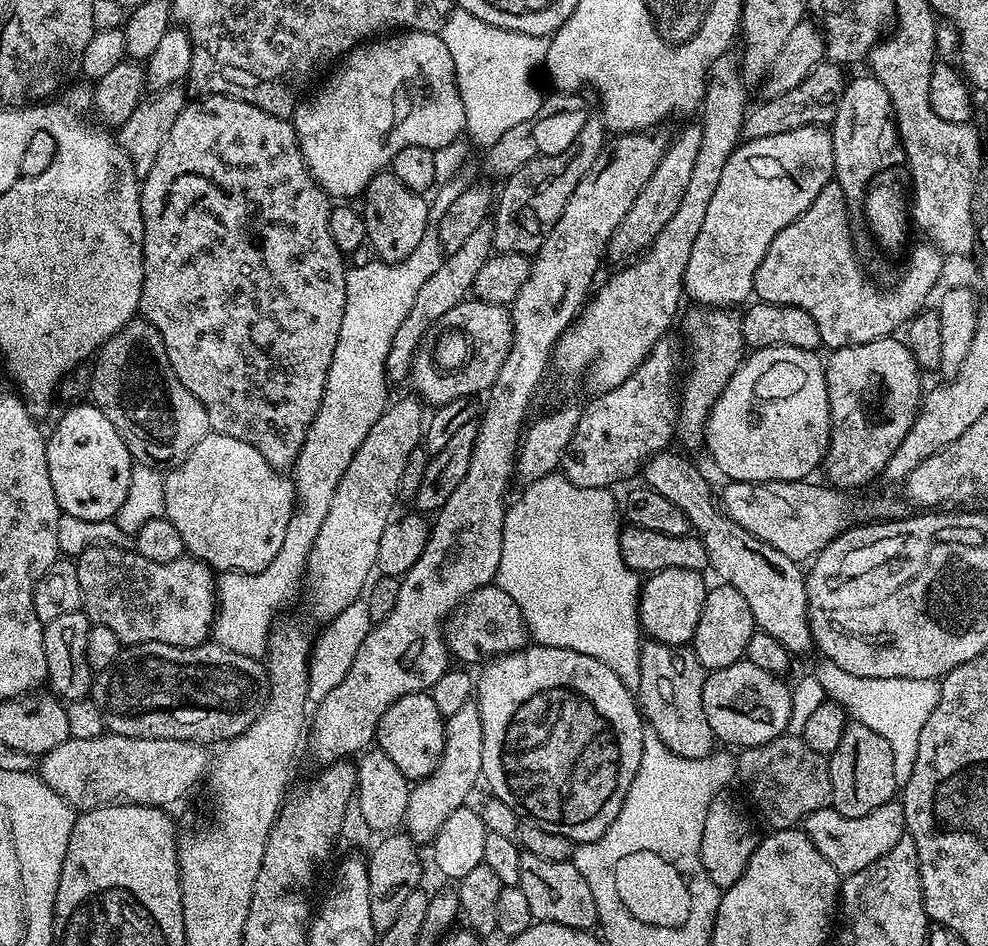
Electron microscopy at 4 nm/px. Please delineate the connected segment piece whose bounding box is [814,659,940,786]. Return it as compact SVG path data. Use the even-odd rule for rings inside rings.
M821 659L819 663L814 675L825 697L837 700L855 723L870 726L874 734L882 734L890 742L890 750L894 750L894 778L897 785L903 786L910 778L910 770L914 770L914 758L918 758L922 726L926 726L926 718L938 706L939 683L922 678L862 678L842 670L833 660Z

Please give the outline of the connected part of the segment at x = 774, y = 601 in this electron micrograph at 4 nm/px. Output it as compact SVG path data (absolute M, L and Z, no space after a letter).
M672 451L656 452L646 461L642 469L643 483L674 502L674 506L686 514L695 535L706 546L708 568L716 571L723 583L734 586L734 590L738 590L738 594L750 602L750 614L754 614L759 631L782 642L790 654L811 649L813 642L808 625L808 586L801 565L725 514L707 478L686 457Z

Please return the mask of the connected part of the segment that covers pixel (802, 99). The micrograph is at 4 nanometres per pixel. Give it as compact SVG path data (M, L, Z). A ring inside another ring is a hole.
M821 62L802 78L802 82L794 90L790 90L781 96L761 99L761 104L757 108L749 107L747 109L744 125L740 131L744 140L757 140L766 138L770 134L782 134L795 128L805 127L809 123L808 112L820 112L821 121L831 121L836 115L836 104L842 98L846 75L836 64Z

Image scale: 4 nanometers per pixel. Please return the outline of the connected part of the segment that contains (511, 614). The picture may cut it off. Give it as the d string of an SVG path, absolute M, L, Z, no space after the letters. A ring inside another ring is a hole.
M494 582L477 592L470 593L460 602L460 607L448 617L444 642L449 653L456 656L461 665L483 665L485 662L497 657L505 656L508 652L519 652L529 643L530 633L528 623L522 618L522 610L514 603L514 598L506 594Z

